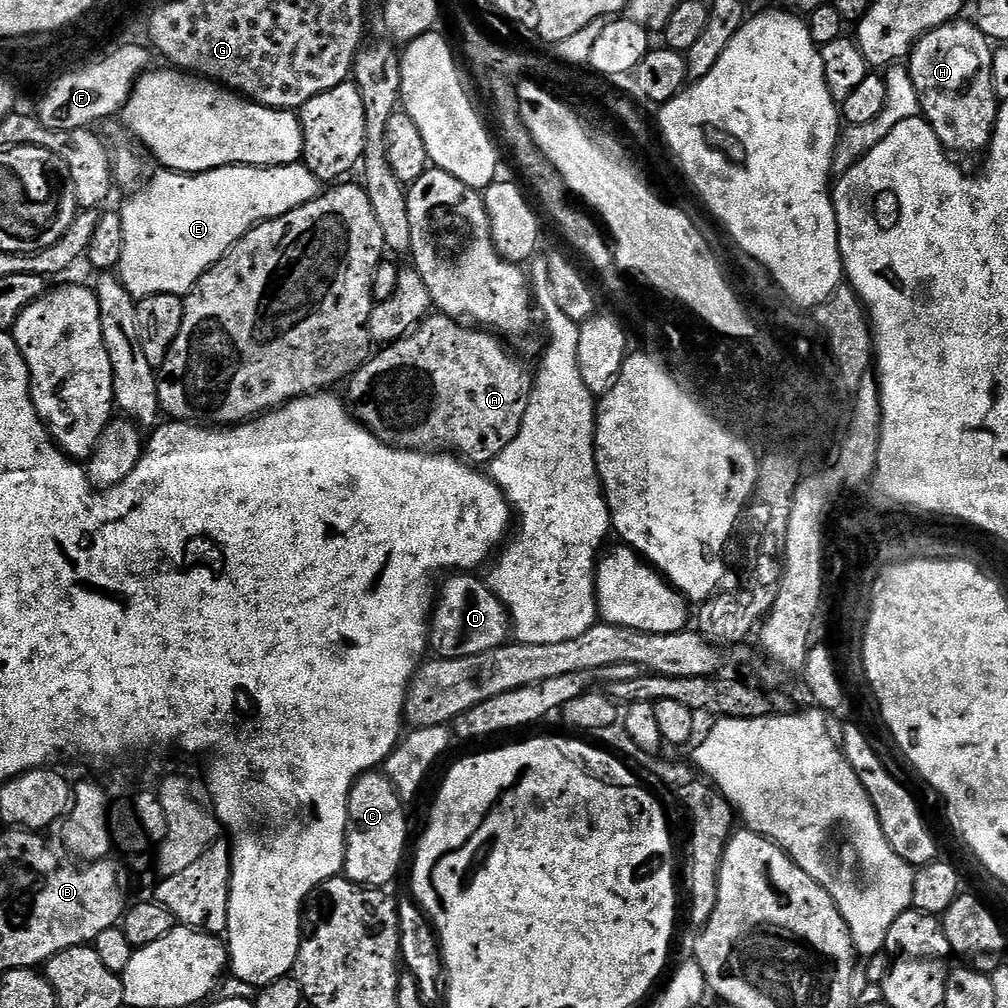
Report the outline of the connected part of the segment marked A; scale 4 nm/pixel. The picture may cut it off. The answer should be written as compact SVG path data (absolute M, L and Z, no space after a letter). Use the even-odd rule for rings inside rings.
M429 314L408 335L402 337L398 342L381 347L377 351L380 352L377 356L375 353L371 358L365 360L363 366L347 381L348 396L346 395L346 400L350 405L350 411L368 431L374 433L384 444L391 445L392 448L451 449L455 455L471 462L473 465L491 465L492 459L498 454L502 454L502 450L506 450L506 446L510 446L510 442L514 442L514 434L518 434L518 430L522 426L522 418L526 414L528 395L532 392L532 381L534 379L533 373L524 369L523 362L515 360L500 345L500 340L501 337L491 331L481 330L476 326L465 326L461 321L453 320L452 317L443 314Z

